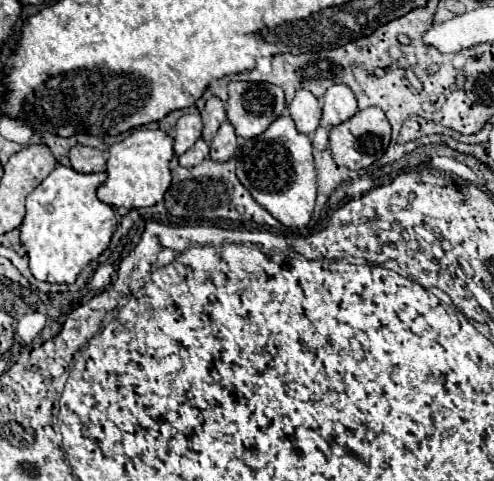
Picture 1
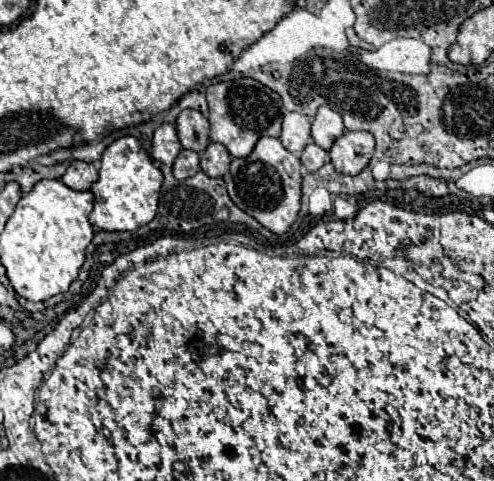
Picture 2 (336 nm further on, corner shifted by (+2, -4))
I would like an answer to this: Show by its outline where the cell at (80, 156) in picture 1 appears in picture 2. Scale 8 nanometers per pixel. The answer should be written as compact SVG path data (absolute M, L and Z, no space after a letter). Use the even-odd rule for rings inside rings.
M74 160L66 174L62 176L62 182L72 188L72 190L90 190L90 186L98 180L98 170L94 168L94 164L86 164L80 160Z

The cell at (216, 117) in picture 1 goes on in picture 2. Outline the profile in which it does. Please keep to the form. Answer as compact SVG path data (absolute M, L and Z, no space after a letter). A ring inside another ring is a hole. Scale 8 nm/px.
M182 110L176 120L176 132L182 148L204 152L210 144L210 124L198 110Z

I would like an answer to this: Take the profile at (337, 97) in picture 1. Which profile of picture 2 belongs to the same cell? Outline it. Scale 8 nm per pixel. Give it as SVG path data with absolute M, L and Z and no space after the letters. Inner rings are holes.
M328 106L318 108L314 120L312 120L312 138L314 142L324 148L330 150L334 140L338 140L344 134L344 124L338 112L334 112Z

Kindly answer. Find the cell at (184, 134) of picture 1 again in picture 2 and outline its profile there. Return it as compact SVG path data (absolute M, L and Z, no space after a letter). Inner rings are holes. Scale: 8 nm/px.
M160 124L154 130L154 138L152 138L152 152L150 152L152 158L166 166L172 166L172 162L176 160L180 150L182 150L182 146L178 144L174 124Z

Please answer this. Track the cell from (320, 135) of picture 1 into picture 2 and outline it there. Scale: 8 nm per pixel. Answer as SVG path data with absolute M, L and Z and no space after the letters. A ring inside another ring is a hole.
M310 142L304 152L300 154L300 162L306 168L306 172L316 172L326 162L326 150L318 148L314 142Z

